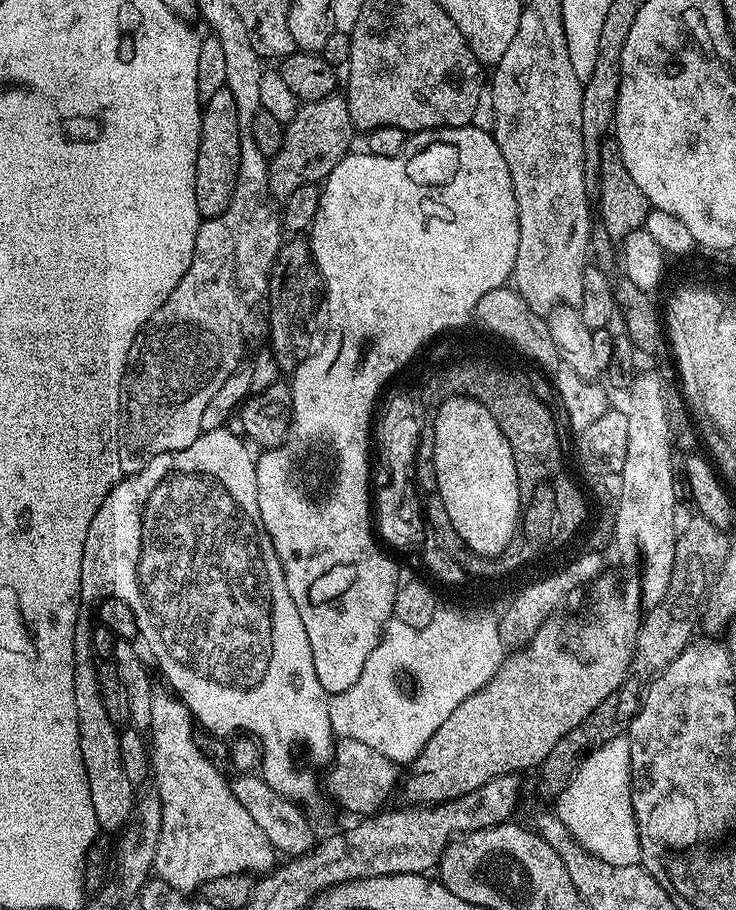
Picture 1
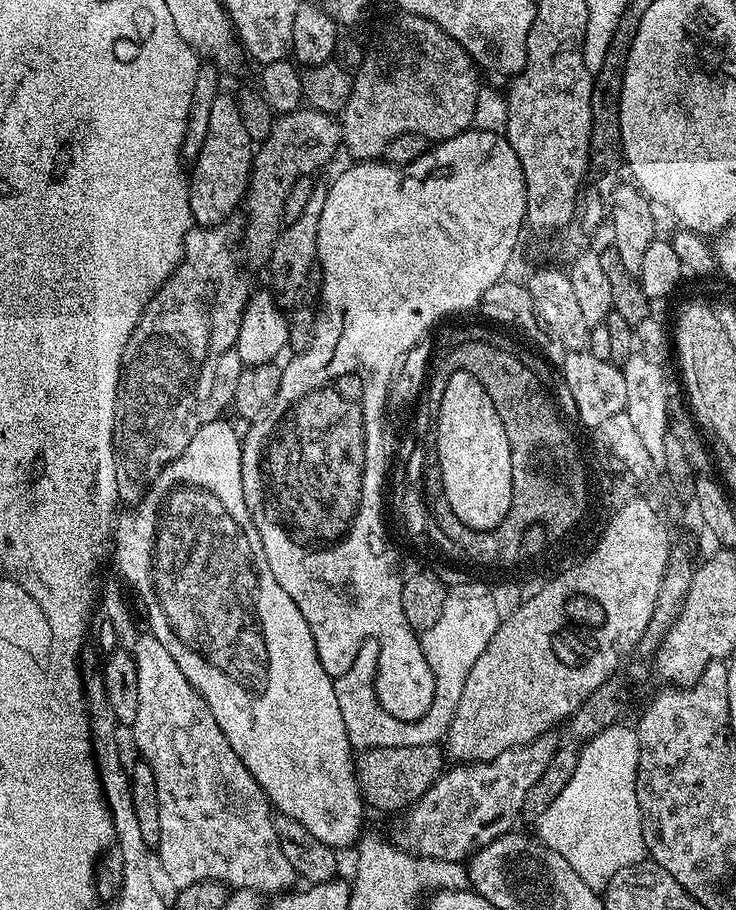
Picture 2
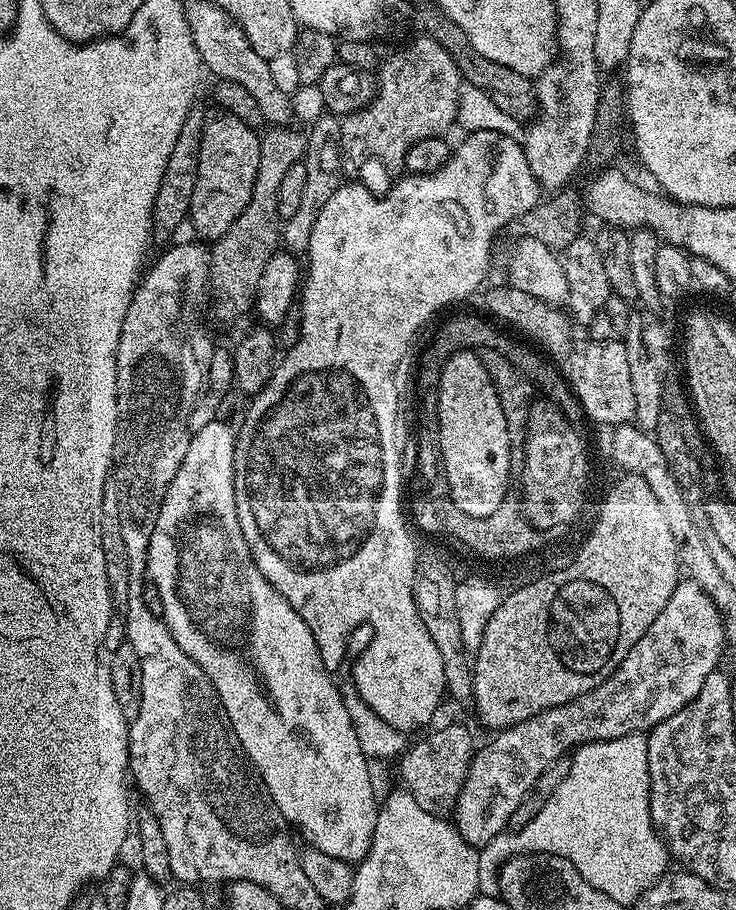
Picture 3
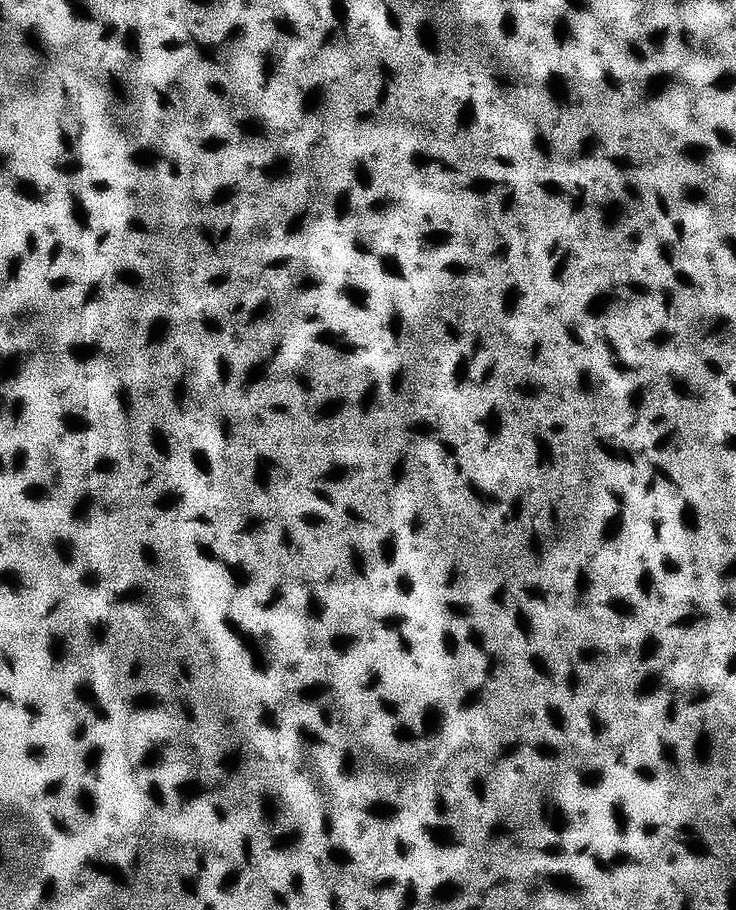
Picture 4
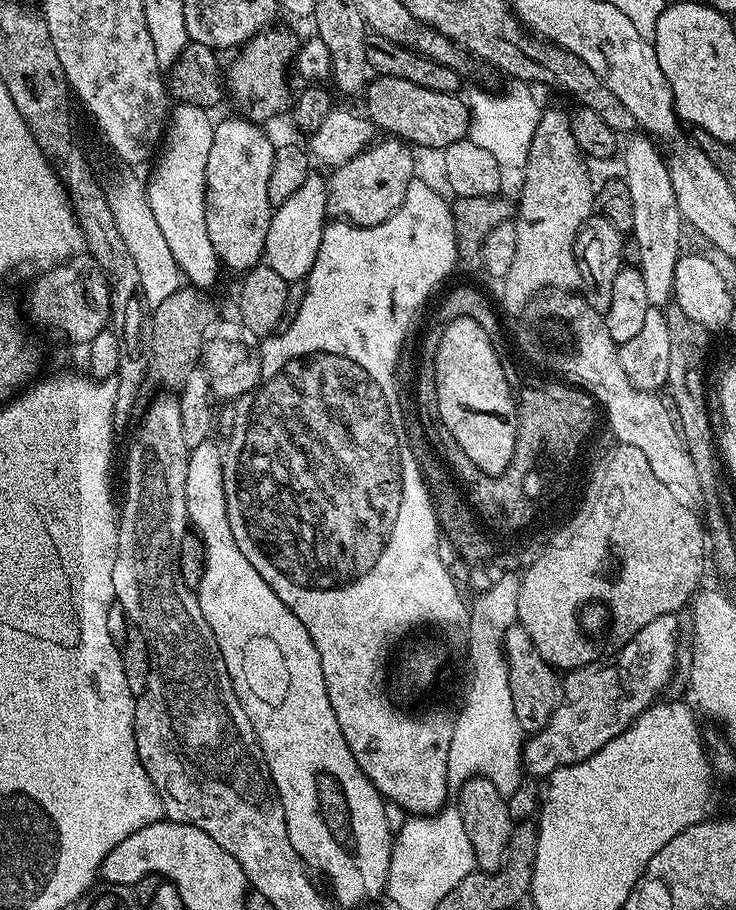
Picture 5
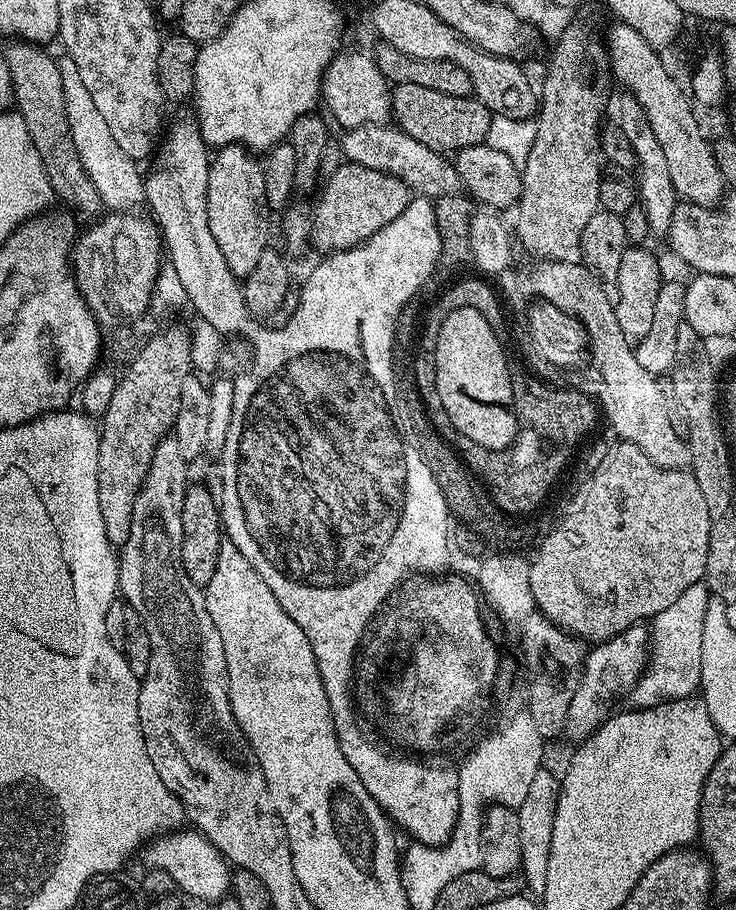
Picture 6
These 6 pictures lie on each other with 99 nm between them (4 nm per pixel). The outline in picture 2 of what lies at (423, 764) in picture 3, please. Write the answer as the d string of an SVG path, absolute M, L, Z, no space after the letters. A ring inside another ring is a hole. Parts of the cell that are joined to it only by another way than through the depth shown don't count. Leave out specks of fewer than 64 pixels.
M434 744L363 749L355 757L355 762L356 780L360 784L360 794L364 797L365 805L369 809L377 808L380 812L411 808L442 775L444 760L446 761L445 753Z

